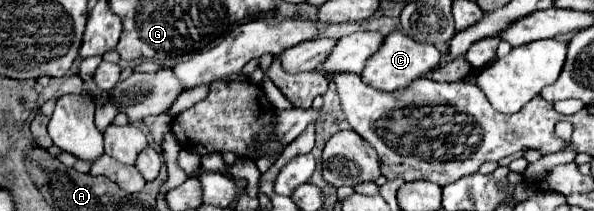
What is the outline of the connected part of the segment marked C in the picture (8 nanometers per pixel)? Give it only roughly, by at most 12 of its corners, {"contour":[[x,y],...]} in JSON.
{"contour":[[405,33],[385,37],[361,73],[363,83],[395,93],[441,61],[435,45]]}

